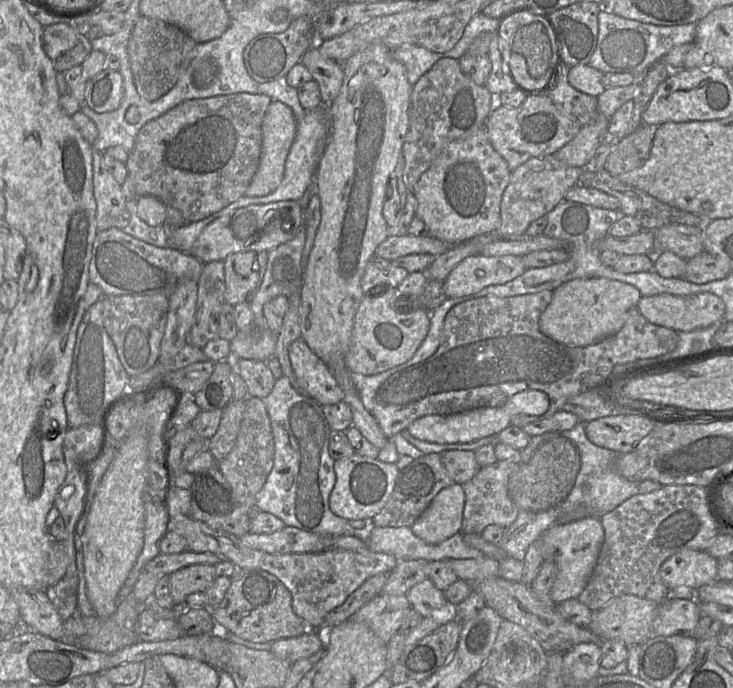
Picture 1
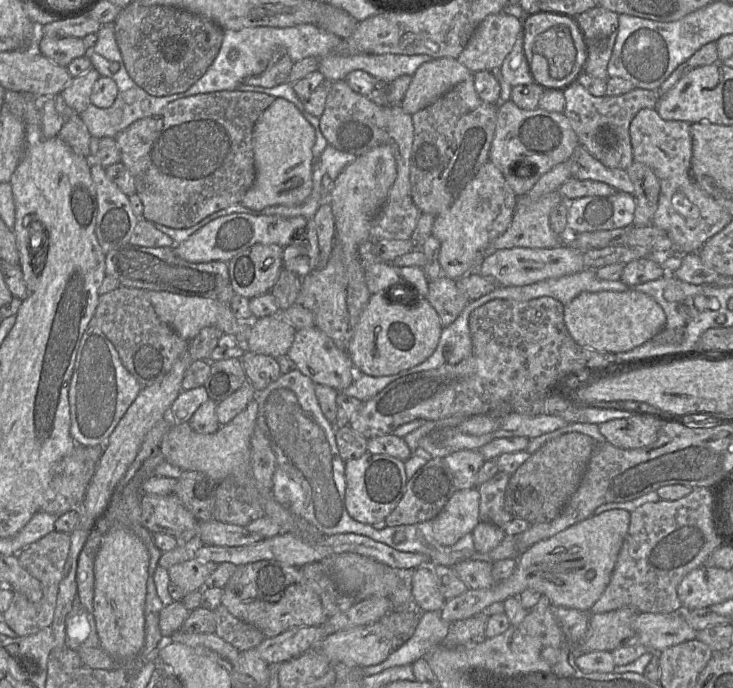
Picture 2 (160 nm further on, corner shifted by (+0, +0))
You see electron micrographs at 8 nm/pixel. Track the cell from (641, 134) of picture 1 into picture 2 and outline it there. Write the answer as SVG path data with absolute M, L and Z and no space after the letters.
M633 162L626 170L634 185L636 209L633 225L645 226L651 223L657 209L660 182L653 170L639 162Z

